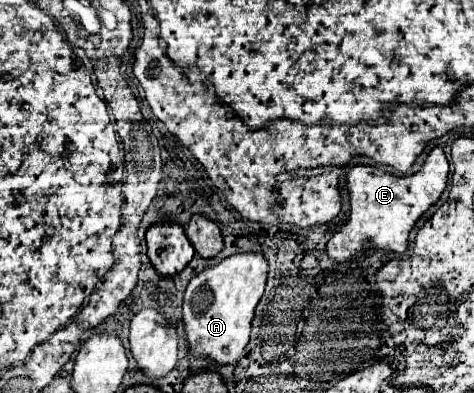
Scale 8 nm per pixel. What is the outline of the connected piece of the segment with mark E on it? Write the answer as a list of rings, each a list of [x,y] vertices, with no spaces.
[[[440,147],[432,149],[422,171],[410,177],[396,177],[378,167],[352,167],[348,173],[350,219],[328,241],[326,253],[334,263],[348,263],[358,259],[364,251],[392,251],[404,253],[408,249],[408,235],[418,219],[440,199],[448,181],[448,161]]]

